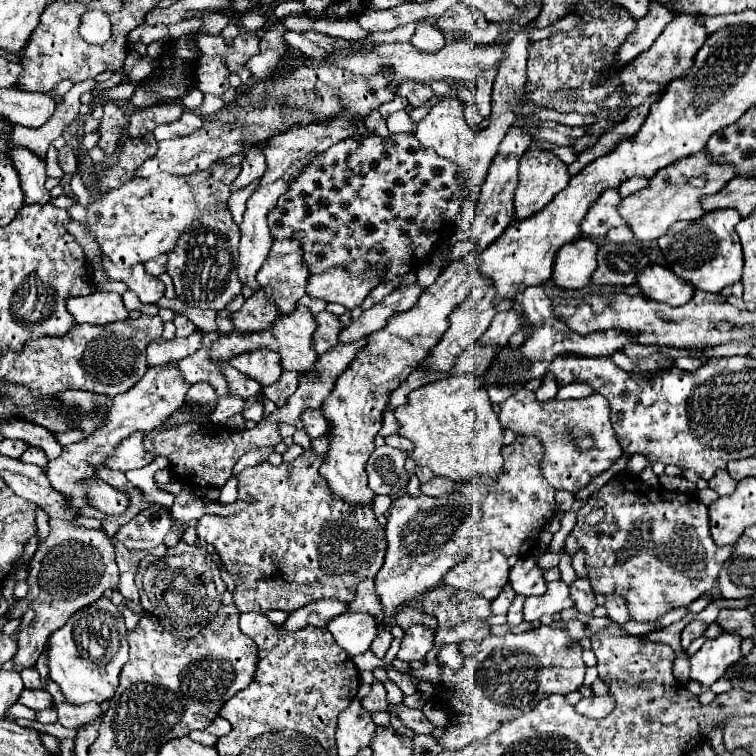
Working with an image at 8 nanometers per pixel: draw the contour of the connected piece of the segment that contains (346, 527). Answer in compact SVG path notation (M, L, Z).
M309 449L291 463L283 461L275 467L265 461L261 465L243 469L243 473L237 475L237 499L251 499L251 505L235 515L205 515L197 521L197 537L215 547L227 571L235 577L237 587L233 591L233 603L241 613L267 613L271 609L295 611L323 597L339 597L339 601L351 603L357 585L363 579L373 579L381 569L387 549L385 527L377 523L371 503L351 505L329 489L327 481L323 481L319 475L323 461L325 455Z

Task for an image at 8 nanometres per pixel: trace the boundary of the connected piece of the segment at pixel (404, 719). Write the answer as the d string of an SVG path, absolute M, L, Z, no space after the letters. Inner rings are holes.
M403 703L395 705L393 713L401 719L401 723L403 723L405 727L413 729L415 733L431 733L431 731L435 729L435 727L425 719L425 715L423 715L421 711L417 711L417 709L409 709L409 707L405 707Z

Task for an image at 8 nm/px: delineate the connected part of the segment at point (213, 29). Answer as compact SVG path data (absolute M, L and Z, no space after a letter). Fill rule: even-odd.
M211 13L211 17L201 17L201 19L205 23L201 33L211 33L211 35L219 33L229 23L229 17L225 17L223 13Z

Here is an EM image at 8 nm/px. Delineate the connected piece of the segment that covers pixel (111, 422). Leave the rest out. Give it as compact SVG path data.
M175 363L163 367L149 367L135 387L131 387L123 395L113 397L113 403L105 415L103 429L97 429L89 439L63 447L63 453L57 459L49 461L47 477L51 477L51 485L55 485L55 489L59 489L61 493L67 493L67 497L71 497L71 505L75 505L75 511L79 513L79 507L87 505L87 501L83 501L83 485L79 485L79 481L87 477L95 477L93 467L101 465L105 457L109 457L115 451L115 445L119 445L121 439L125 439L133 431L147 433L159 427L173 411L177 411L183 405L187 391L189 391L189 383L183 379Z

